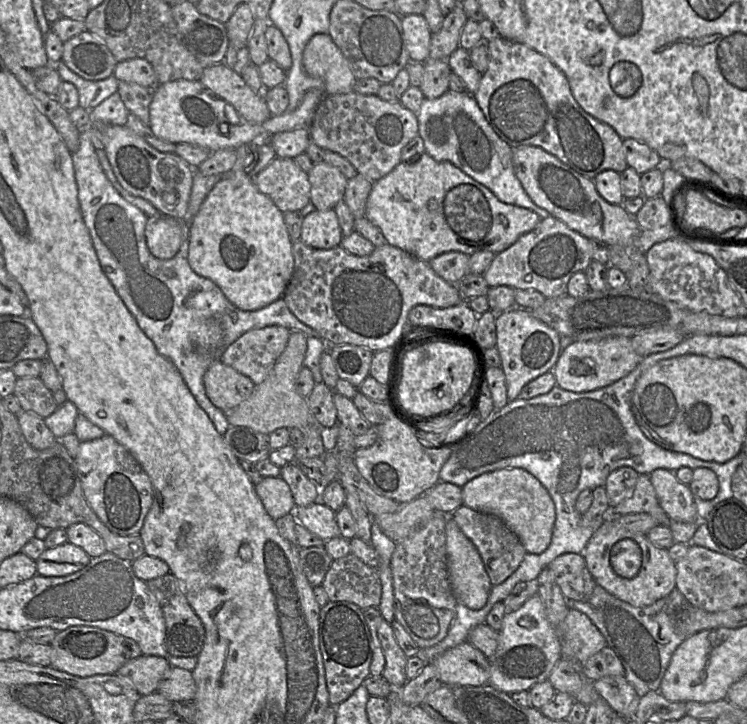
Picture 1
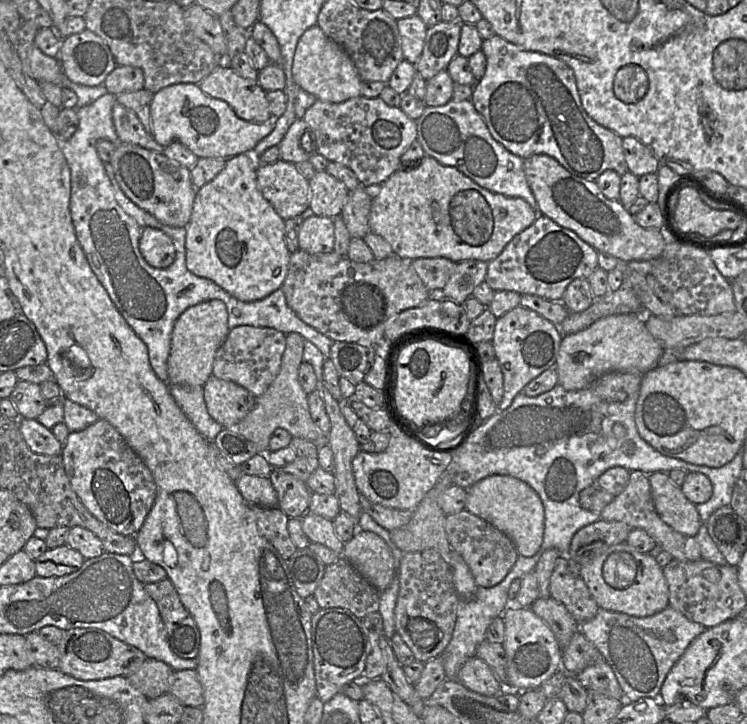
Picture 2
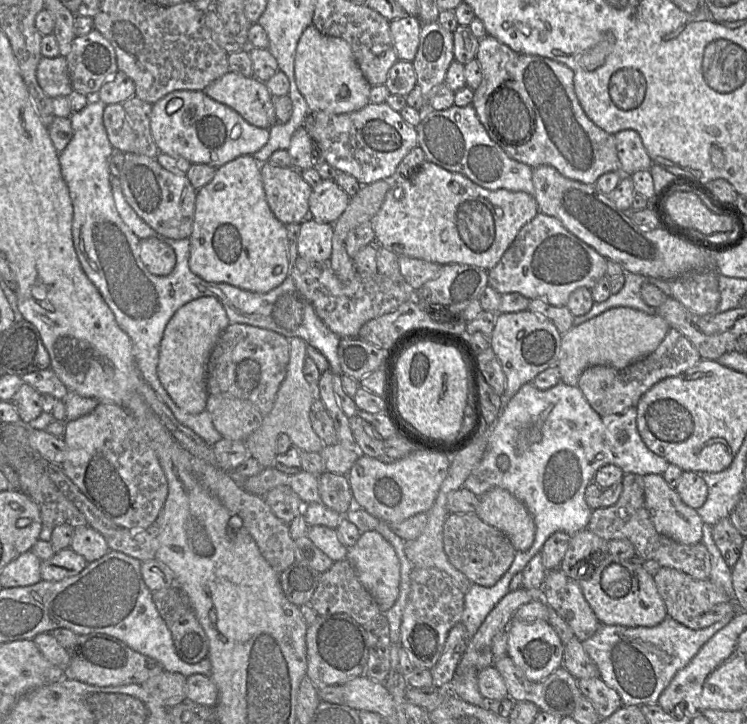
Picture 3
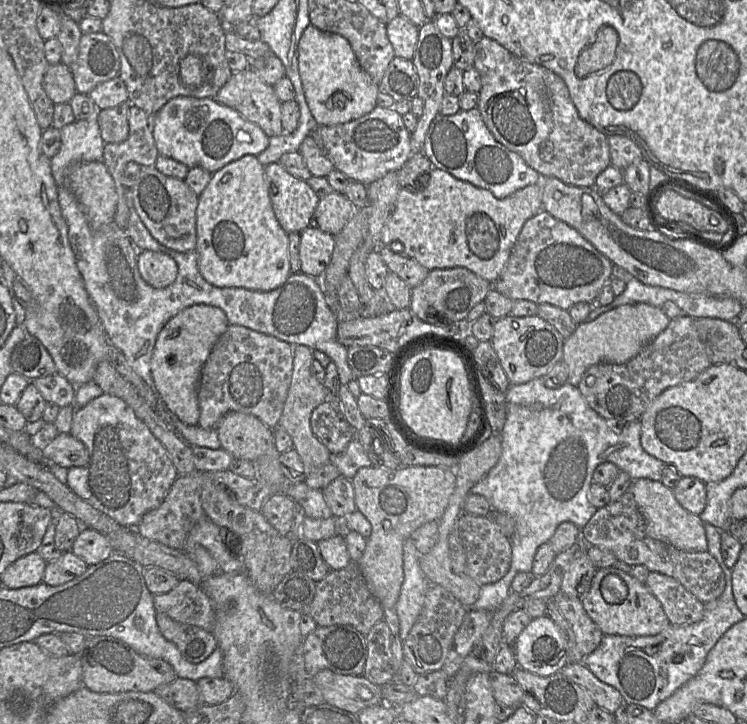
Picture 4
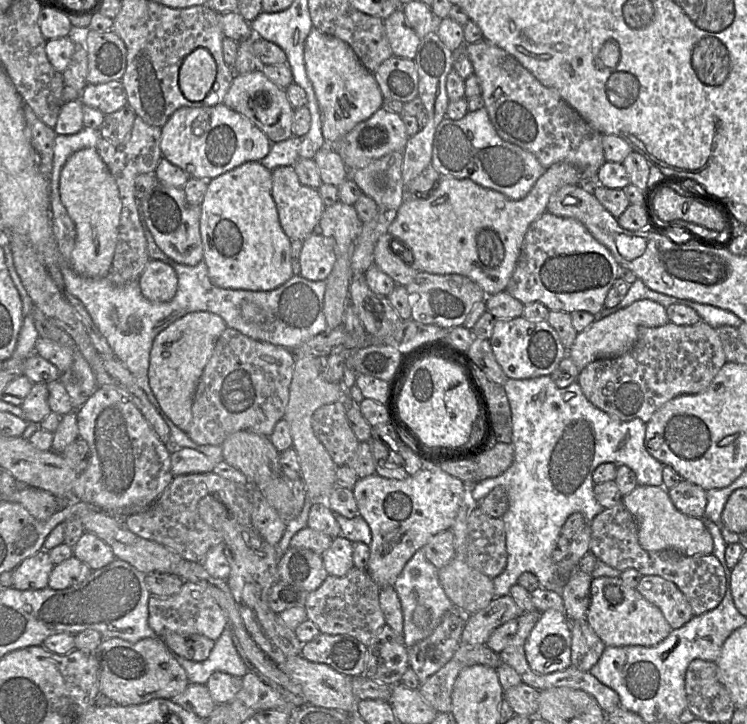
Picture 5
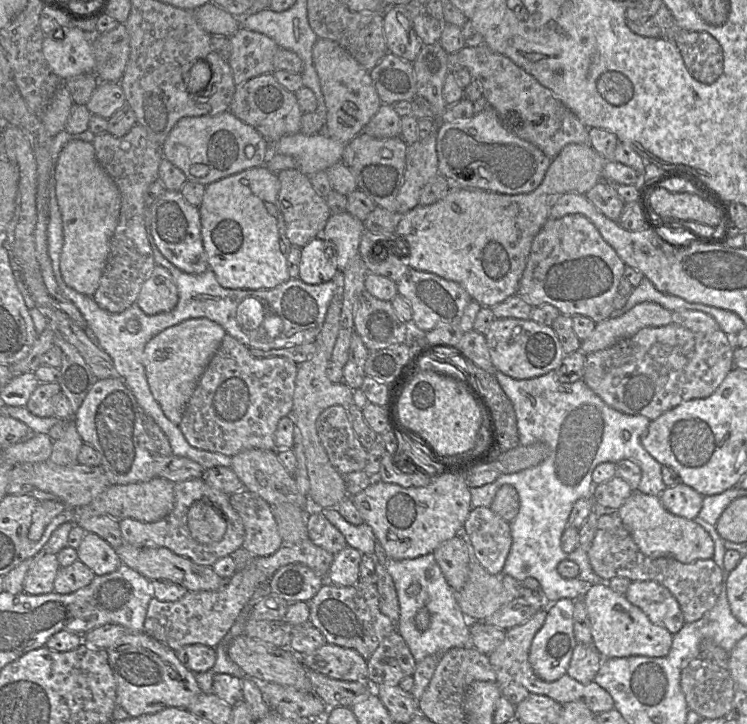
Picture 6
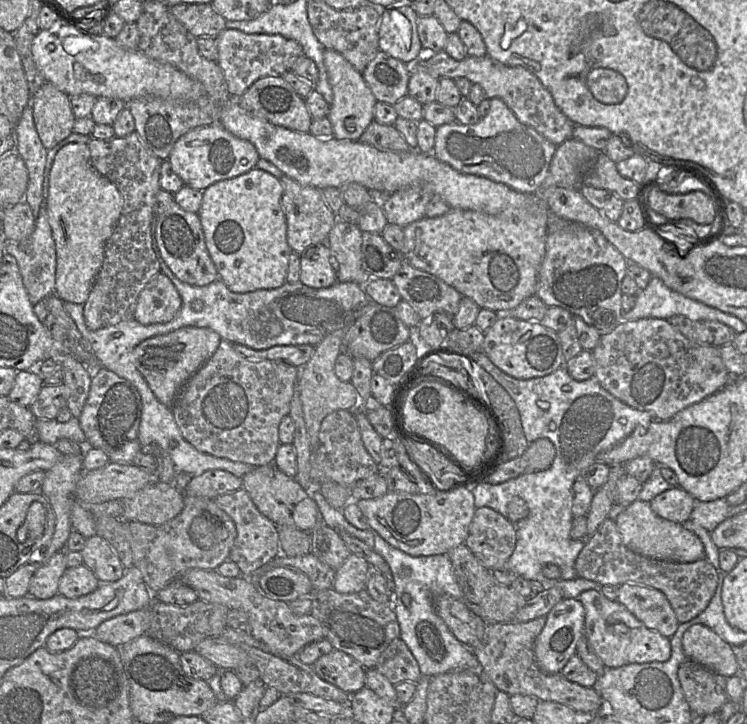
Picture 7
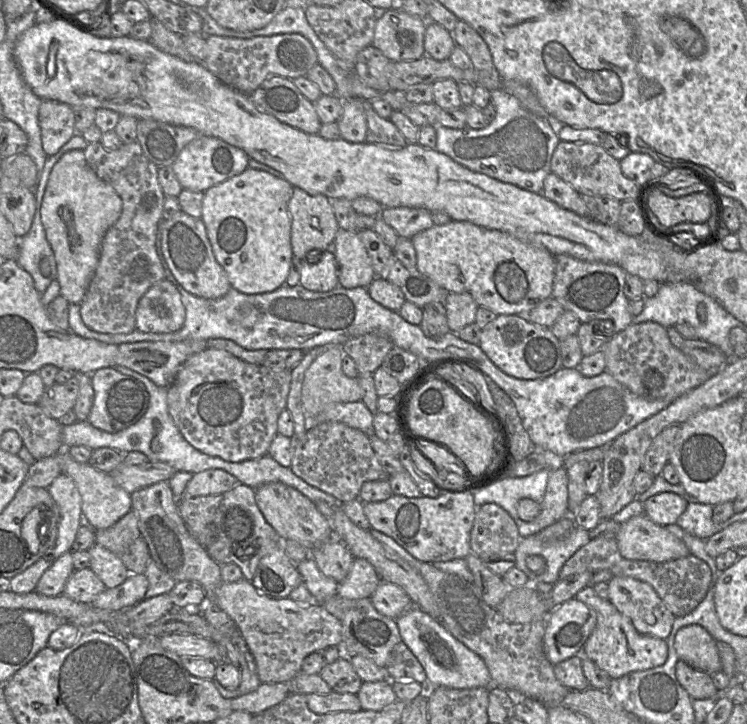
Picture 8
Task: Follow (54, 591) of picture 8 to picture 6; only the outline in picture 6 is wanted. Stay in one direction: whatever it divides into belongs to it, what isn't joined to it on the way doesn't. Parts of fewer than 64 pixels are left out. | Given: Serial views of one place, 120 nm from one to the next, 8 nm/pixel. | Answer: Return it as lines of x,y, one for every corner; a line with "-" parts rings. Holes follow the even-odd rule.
42,552
28,570
23,591
30,595
48,594
54,591
54,581
60,565
57,554

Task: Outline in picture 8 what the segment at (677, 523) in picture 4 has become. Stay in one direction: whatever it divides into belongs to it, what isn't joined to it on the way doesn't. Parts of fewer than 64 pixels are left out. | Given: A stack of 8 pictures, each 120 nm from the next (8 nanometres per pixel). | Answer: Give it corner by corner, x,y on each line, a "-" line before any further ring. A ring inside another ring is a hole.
645,514
631,517
622,523
616,537
621,555
628,560
668,562
690,555
681,539
669,532
665,526
655,524

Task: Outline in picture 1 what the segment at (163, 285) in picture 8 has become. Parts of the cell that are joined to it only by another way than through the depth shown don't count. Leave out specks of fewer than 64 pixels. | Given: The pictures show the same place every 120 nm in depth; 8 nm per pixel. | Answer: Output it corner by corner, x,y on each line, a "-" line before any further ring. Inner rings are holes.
162,214
147,218
147,245
155,257
171,259
179,252
184,239
190,236
190,225
185,221

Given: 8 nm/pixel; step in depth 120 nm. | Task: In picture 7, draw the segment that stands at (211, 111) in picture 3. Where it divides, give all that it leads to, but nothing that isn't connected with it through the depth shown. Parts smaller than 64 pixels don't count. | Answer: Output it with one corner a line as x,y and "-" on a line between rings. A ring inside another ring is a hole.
214,123
196,127
181,136
167,160
185,185
204,191
219,181
250,171
256,167
260,158
256,147
250,141
236,137
221,124

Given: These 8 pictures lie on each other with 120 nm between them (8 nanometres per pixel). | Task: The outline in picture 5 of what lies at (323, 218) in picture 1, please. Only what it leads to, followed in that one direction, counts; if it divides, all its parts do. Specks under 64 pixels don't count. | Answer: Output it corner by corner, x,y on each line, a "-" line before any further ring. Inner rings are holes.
312,233
303,240
300,274
310,281
324,281
337,260
336,243
332,238

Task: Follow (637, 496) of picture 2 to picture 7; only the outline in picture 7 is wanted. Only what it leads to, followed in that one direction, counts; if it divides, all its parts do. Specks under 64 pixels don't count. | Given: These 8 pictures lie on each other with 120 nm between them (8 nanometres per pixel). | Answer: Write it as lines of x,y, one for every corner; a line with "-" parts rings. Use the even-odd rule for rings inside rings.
609,517
602,522
592,536
586,538
586,544
575,561
575,570
579,578
597,582
601,587
604,585
620,586
624,583
635,583
660,590
669,600
679,623
688,622
704,611
712,599
718,584
717,571
705,558
695,562
680,563
655,560
631,551
623,543
616,521

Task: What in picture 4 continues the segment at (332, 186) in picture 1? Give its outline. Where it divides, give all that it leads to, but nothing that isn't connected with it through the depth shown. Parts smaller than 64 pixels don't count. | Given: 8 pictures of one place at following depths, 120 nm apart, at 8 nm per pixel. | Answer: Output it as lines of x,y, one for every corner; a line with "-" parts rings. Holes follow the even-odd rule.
332,191
321,198
314,212
316,226
333,236
346,226
355,208
343,193

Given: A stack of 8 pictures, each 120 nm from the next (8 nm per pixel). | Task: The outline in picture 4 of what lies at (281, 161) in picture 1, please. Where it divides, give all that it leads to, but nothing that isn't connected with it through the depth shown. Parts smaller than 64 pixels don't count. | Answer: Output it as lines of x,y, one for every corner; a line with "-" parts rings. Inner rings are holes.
279,162
266,165
265,175
272,206
282,228
287,233
302,232
308,226
314,225
314,212
320,199
308,182
290,174

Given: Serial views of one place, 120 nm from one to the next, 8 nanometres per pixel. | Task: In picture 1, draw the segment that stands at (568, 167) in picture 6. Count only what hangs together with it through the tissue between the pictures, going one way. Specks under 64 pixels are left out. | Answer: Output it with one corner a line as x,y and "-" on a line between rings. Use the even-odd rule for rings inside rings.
426,152
412,161
401,161
391,172
373,182
366,202
365,217
379,228
388,244
427,262
451,251
469,256
479,251
499,254
540,223
540,217
535,212
500,201
486,186
451,162
436,161

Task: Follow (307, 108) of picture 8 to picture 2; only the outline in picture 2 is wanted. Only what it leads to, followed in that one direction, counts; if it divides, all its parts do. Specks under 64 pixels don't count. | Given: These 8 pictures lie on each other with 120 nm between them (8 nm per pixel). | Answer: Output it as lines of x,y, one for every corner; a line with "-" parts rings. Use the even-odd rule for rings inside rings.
227,63
219,65
199,86
210,97
229,104
243,120
263,123
275,119
270,112
267,92
258,81
241,77

